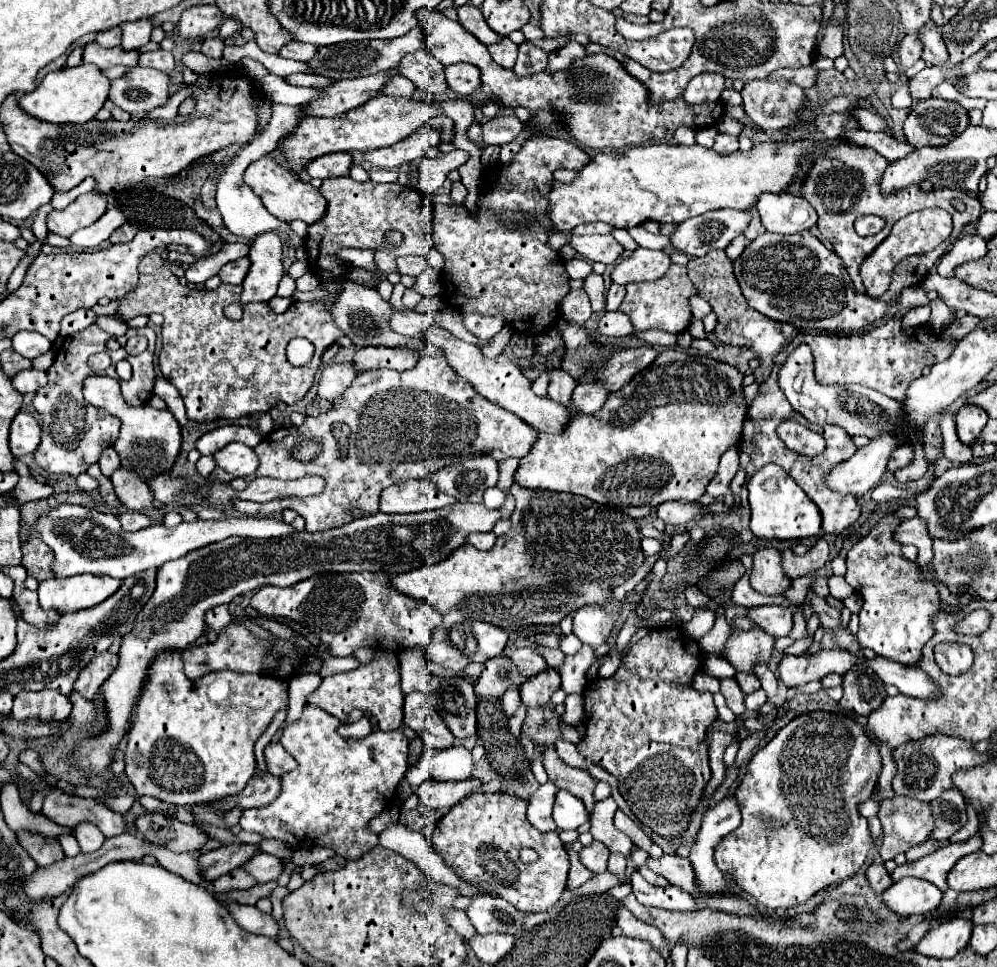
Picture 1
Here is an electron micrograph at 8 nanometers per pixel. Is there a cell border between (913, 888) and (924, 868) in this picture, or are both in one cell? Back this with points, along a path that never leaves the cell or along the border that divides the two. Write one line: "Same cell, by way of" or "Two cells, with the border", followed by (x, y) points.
Two cells, with the border (892, 882), (897, 882), (907, 877), (924, 879), (929, 881), (929, 883), (933, 883), (933, 885), (936, 885), (944, 893)

